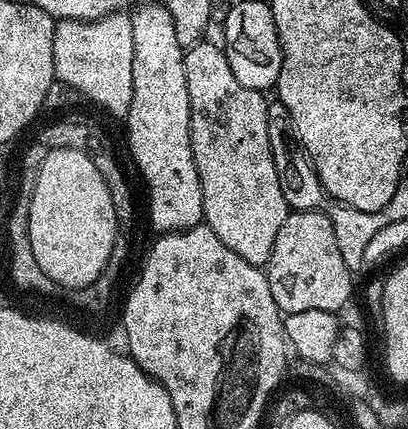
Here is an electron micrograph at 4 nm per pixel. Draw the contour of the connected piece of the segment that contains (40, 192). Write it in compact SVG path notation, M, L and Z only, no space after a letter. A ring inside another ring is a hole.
M48 149L44 163L37 172L33 184L32 199L29 200L29 243L37 268L49 276L64 291L74 292L93 284L108 269L110 253L113 252L115 233L119 222L115 218L112 197L101 174L93 164L86 149Z

